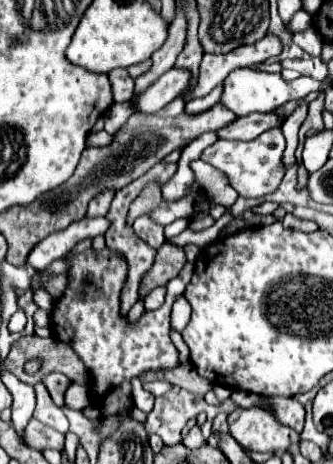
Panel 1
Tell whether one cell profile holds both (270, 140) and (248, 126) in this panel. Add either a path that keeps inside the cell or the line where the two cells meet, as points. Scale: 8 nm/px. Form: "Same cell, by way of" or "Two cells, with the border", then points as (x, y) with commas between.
Two cells, with the border (219, 140), (251, 141), (252, 139), (258, 137), (258, 135), (264, 133), (264, 131), (269, 131), (273, 128), (281, 128)

